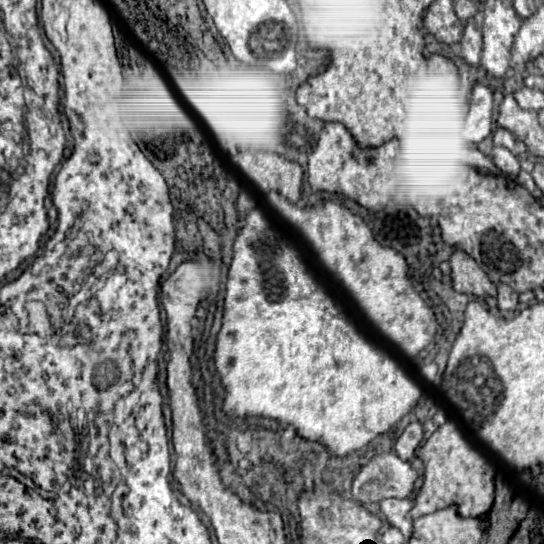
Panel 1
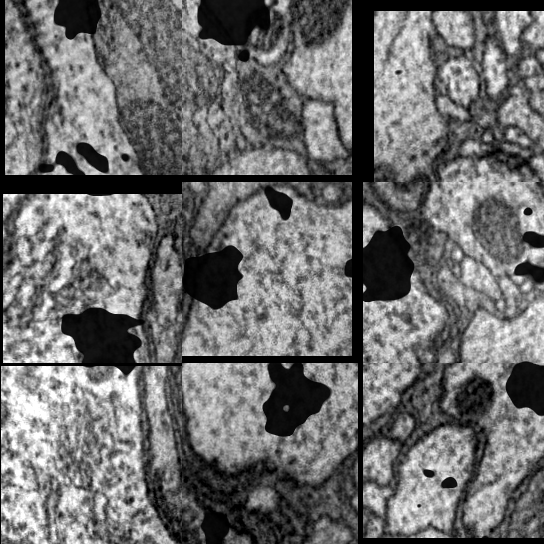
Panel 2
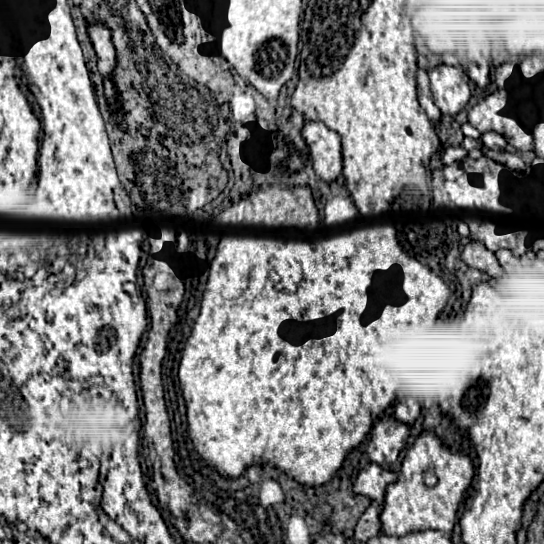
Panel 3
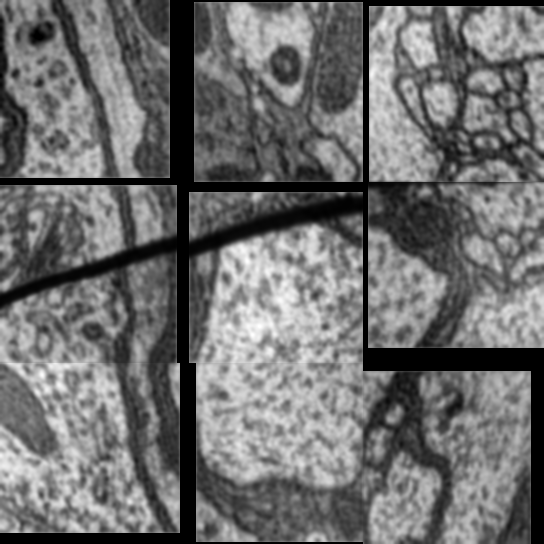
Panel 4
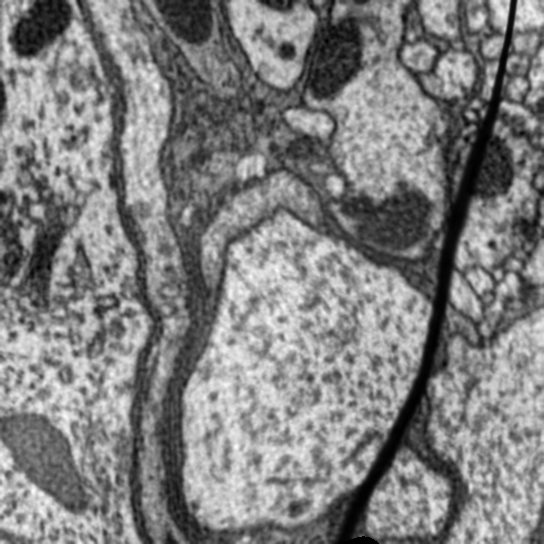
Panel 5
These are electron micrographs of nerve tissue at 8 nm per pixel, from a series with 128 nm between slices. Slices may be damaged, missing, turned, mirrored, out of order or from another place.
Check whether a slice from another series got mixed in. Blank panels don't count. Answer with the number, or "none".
none

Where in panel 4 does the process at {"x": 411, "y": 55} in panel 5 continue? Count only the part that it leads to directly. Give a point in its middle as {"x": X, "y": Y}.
{"x": 407, "y": 87}

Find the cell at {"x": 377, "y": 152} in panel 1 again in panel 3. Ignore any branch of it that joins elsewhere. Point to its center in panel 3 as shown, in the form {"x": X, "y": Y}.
{"x": 326, "y": 147}

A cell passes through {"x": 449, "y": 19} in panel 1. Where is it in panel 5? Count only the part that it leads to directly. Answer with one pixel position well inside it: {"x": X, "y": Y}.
{"x": 440, "y": 11}

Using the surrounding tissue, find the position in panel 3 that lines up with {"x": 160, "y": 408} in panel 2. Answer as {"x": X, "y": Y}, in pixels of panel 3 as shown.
{"x": 161, "y": 391}

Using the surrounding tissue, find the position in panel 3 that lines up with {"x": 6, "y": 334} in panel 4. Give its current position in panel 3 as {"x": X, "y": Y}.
{"x": 27, "y": 340}

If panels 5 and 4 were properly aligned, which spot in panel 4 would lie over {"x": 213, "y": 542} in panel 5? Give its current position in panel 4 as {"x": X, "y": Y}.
{"x": 224, "y": 501}

